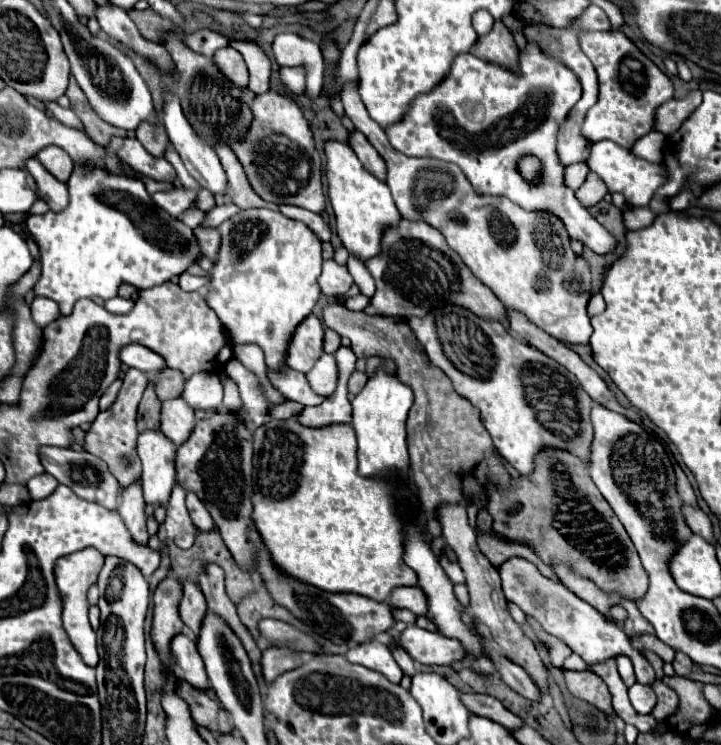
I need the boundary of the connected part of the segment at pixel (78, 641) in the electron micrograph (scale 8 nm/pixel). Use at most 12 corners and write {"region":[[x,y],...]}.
{"region":[[84,548],[56,560],[62,622],[88,666],[98,664],[88,590],[104,556]]}

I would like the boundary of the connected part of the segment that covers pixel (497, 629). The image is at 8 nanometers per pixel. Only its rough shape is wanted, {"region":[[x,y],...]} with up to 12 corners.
{"region":[[438,508],[458,554],[470,610],[542,696],[548,668],[512,620],[498,570],[480,552],[466,508]]}

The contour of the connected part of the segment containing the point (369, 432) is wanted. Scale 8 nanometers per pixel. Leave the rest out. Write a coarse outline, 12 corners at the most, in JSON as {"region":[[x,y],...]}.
{"region":[[378,366],[352,400],[358,470],[408,472],[412,390]]}

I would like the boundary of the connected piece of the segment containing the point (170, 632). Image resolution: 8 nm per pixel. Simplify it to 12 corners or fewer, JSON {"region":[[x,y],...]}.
{"region":[[166,576],[154,592],[152,640],[164,662],[184,630],[182,580]]}

